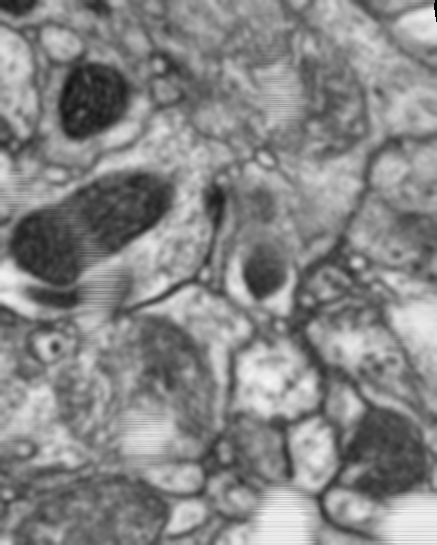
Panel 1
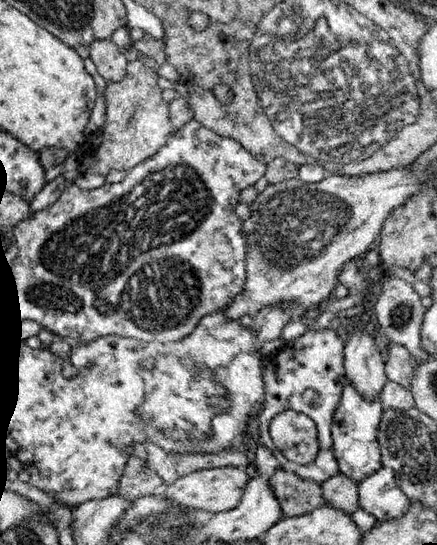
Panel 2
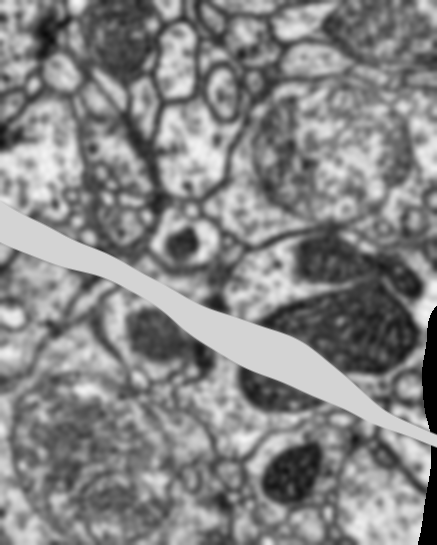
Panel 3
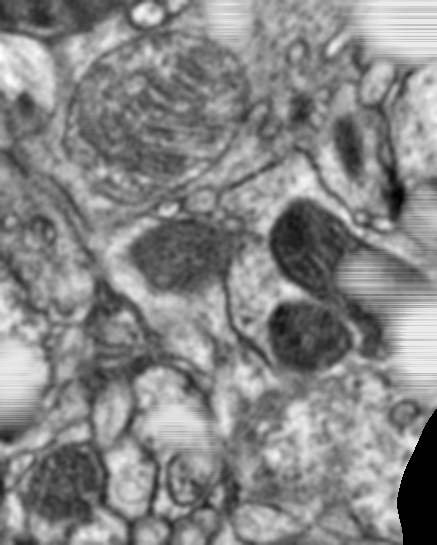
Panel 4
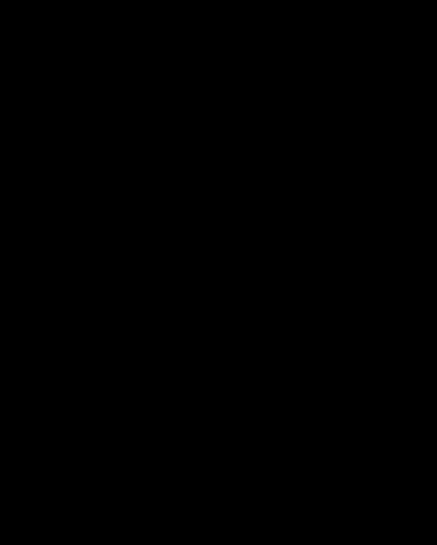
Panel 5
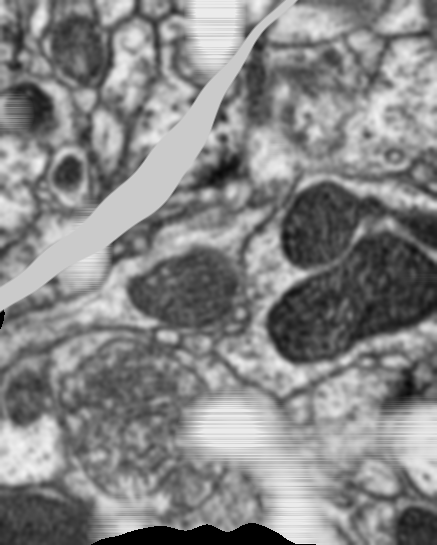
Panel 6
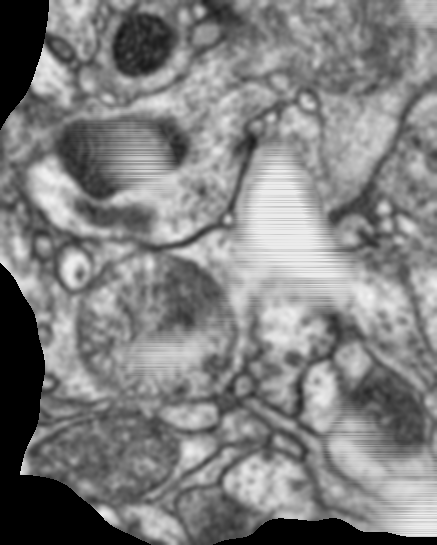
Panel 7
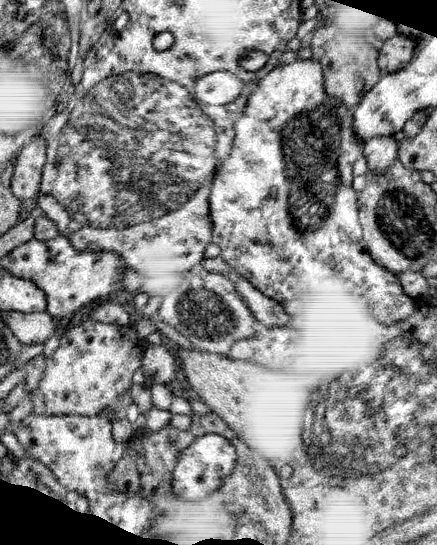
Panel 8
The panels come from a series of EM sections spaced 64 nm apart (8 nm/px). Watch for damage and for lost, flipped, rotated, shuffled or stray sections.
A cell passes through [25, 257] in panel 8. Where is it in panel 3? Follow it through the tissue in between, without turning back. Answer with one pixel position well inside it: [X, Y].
[190, 152]

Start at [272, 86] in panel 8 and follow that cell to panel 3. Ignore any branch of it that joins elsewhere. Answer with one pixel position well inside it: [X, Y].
[301, 308]

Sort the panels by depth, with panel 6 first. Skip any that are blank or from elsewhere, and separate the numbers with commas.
6, 2, 4, 3, 1, 7, 8

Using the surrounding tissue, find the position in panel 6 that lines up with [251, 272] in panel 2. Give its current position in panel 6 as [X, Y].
[236, 256]

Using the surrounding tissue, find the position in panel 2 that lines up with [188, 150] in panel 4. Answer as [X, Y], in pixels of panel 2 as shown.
[299, 111]

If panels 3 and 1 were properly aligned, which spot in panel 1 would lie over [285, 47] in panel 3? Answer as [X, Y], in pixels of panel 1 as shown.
[201, 488]

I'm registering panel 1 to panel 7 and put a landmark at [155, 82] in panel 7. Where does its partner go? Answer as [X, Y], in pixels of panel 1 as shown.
[119, 140]

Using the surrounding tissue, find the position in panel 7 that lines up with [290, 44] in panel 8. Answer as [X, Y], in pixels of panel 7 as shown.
[21, 209]

